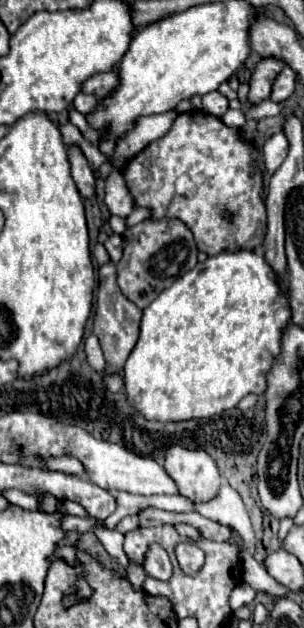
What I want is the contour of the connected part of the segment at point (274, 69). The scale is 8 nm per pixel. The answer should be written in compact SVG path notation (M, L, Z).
M273 56L259 60L259 64L255 66L255 70L253 70L253 74L251 74L251 80L249 80L249 84L251 84L249 102L251 102L251 104L257 104L257 102L269 98L273 80L275 80L275 76L281 72L283 66L285 66L283 60L273 58Z

